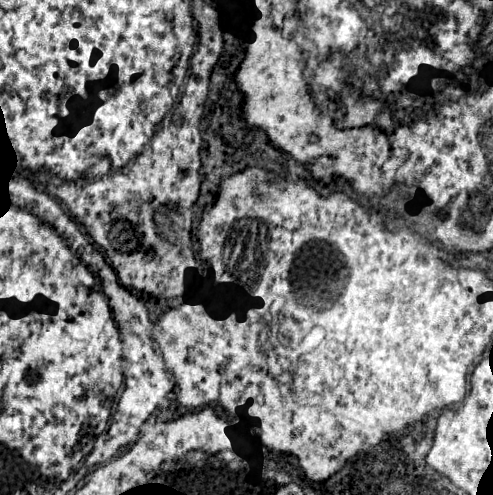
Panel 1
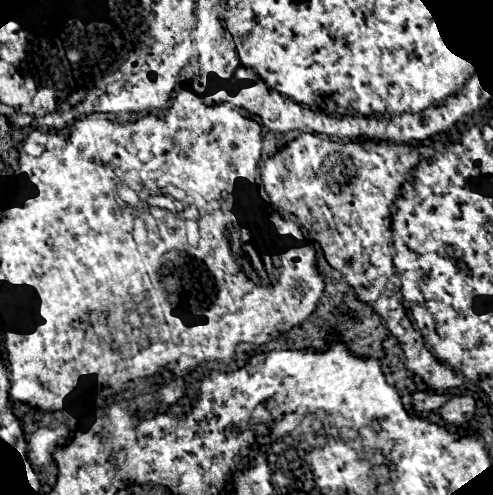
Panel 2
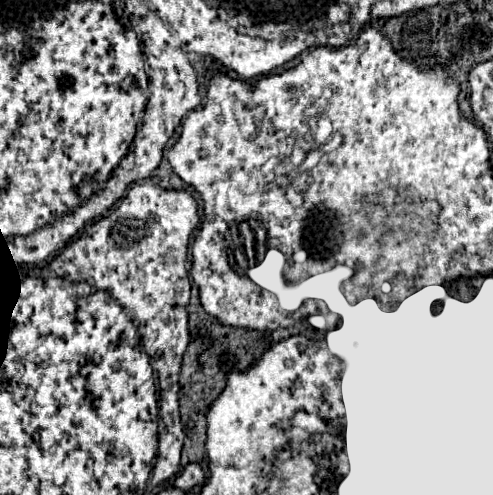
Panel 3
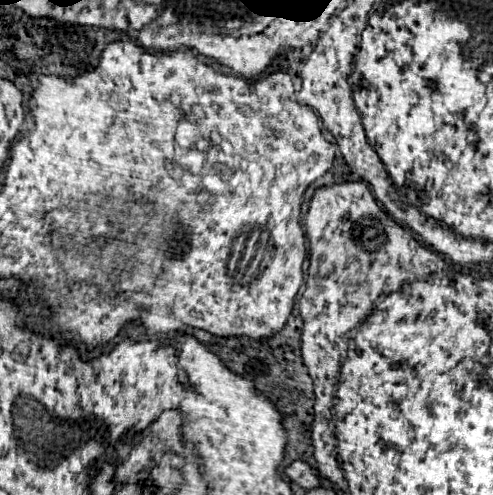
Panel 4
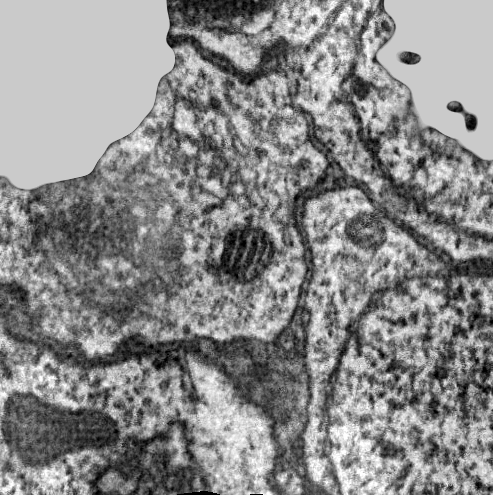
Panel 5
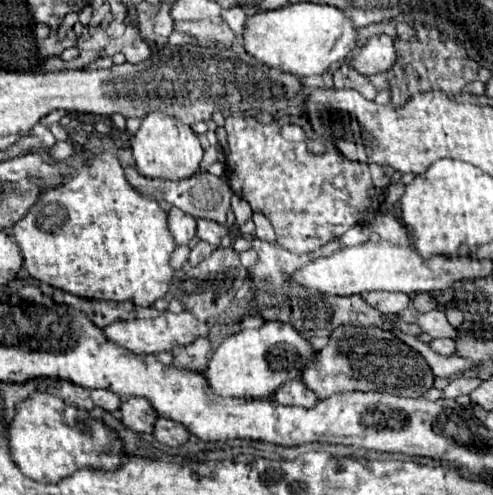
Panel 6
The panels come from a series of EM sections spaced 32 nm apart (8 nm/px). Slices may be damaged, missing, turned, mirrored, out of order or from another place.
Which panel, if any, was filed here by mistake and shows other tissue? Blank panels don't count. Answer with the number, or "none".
6

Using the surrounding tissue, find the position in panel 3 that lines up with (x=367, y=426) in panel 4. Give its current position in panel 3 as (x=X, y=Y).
(x=127, y=425)

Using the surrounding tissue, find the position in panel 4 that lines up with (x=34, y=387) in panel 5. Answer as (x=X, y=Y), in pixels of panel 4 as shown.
(x=36, y=390)

